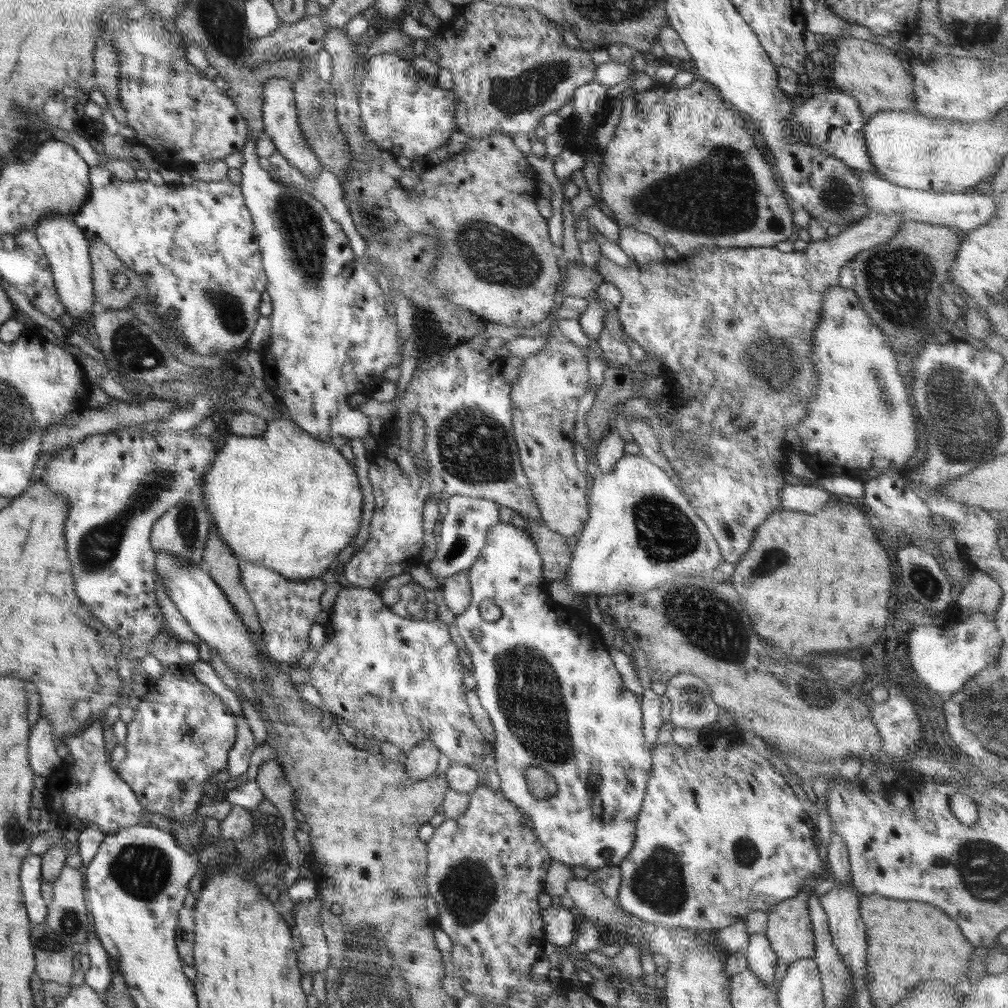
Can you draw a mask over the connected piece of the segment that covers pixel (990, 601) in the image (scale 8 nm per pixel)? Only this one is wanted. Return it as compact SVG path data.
M972 570L970 582L962 588L958 596L957 606L961 609L962 616L982 612L993 618L1002 596L1002 588L996 580L984 572Z

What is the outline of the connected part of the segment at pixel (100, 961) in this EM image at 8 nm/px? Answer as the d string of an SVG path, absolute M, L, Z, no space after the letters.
M96 931L90 932L88 942L82 946L91 960L90 969L85 974L85 983L100 994L112 986L112 968L110 967L110 955L102 947L100 937Z

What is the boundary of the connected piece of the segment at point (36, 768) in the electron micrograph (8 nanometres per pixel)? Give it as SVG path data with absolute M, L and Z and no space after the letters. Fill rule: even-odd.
M38 720L28 742L28 760L34 776L48 776L54 768L61 768L63 760L57 756L53 731L46 720Z

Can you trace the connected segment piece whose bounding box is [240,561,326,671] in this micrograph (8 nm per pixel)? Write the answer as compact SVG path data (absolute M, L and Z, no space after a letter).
M240 561L240 570L240 580L258 612L269 656L278 661L284 671L305 665L311 655L310 628L318 620L318 613L322 610L320 598L326 590L322 578L286 579L278 571L250 561Z

